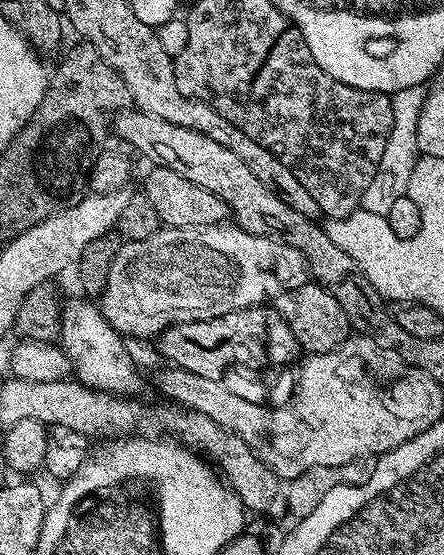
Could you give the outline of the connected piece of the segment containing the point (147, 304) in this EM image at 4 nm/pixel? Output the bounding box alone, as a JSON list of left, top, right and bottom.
[100,224,311,340]

